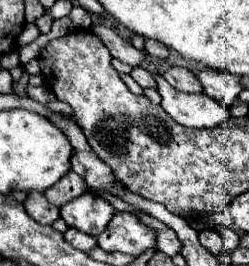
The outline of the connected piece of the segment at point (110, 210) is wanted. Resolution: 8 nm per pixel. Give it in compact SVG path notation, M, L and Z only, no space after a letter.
M84 193L82 197L60 207L60 217L68 227L74 227L90 237L98 237L114 215L114 207L94 193Z

